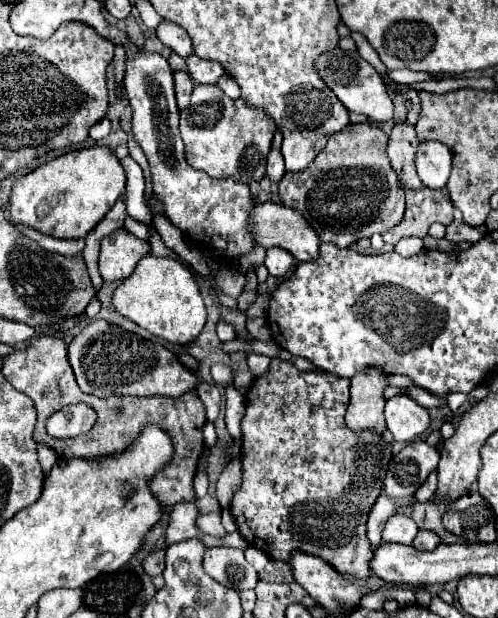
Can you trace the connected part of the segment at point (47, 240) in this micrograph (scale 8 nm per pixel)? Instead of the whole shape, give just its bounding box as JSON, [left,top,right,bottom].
[16,225,84,255]

